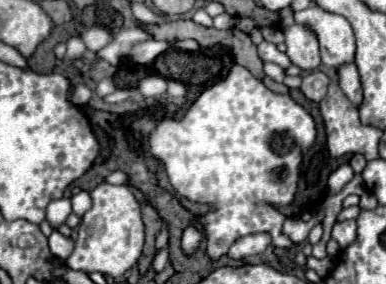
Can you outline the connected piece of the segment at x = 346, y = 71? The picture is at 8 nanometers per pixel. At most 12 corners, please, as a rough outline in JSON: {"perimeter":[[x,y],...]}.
{"perimeter":[[355,65],[337,69],[347,99],[359,107],[363,91]]}

